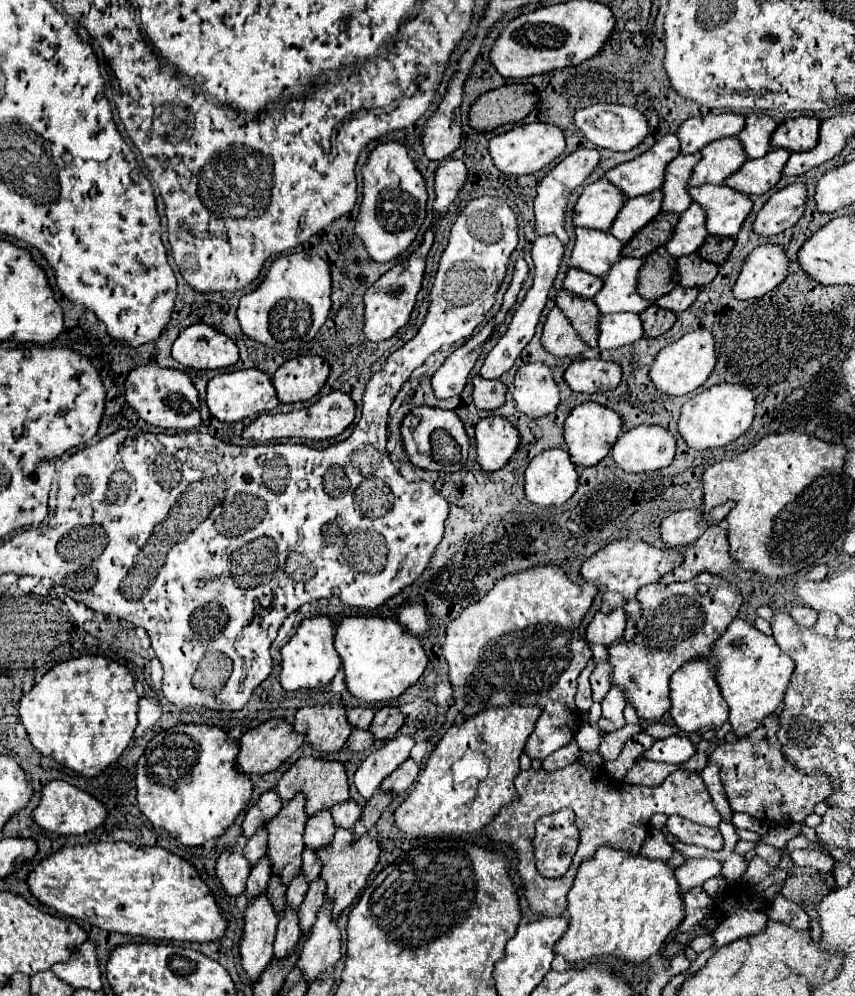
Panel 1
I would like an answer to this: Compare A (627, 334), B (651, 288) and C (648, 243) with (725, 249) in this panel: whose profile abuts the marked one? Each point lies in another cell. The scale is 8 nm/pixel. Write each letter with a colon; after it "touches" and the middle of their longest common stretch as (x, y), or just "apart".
A: apart
B: apart
C: apart

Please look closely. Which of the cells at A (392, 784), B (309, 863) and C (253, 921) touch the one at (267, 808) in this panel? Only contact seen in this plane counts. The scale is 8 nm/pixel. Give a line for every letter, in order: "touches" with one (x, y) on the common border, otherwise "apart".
A: apart
B: apart
C: apart

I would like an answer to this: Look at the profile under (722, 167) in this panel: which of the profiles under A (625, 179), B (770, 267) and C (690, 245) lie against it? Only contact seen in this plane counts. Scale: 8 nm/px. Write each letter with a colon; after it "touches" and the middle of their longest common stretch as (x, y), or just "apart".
A: apart
B: apart
C: apart

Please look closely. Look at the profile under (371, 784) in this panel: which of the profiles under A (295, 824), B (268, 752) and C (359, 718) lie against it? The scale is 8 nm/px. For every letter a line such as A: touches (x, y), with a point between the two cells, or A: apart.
A: apart
B: apart
C: apart

